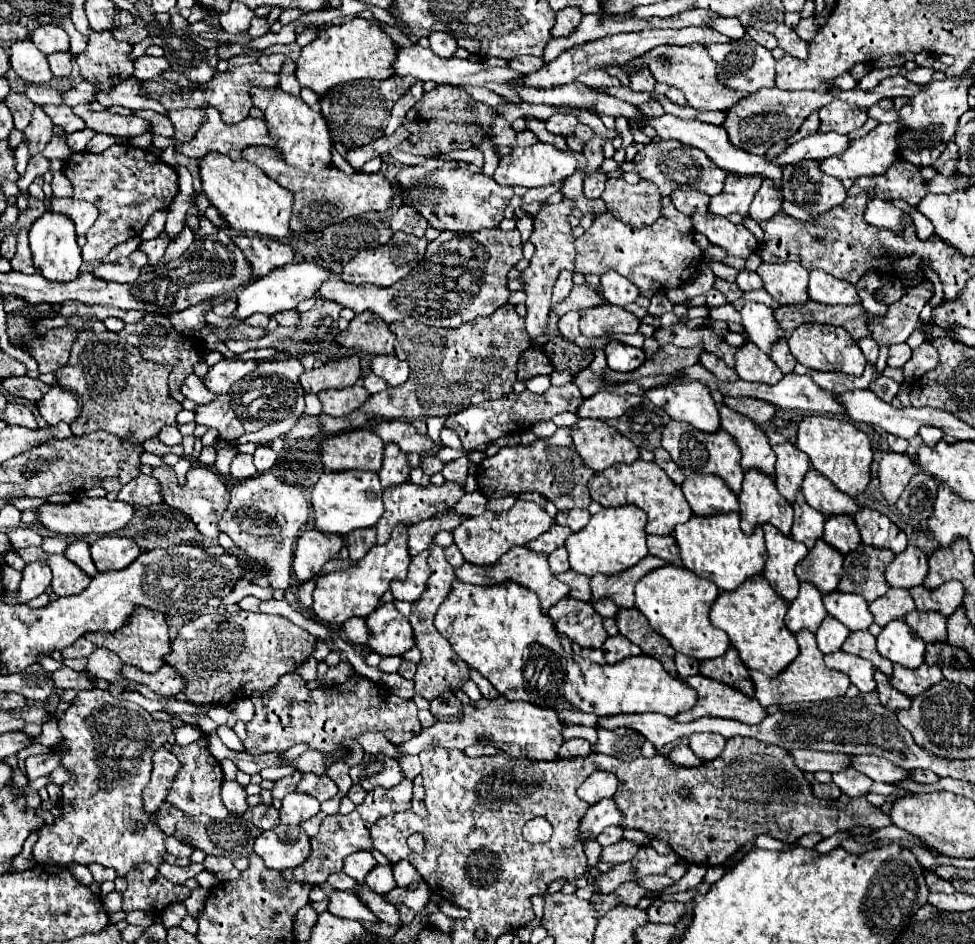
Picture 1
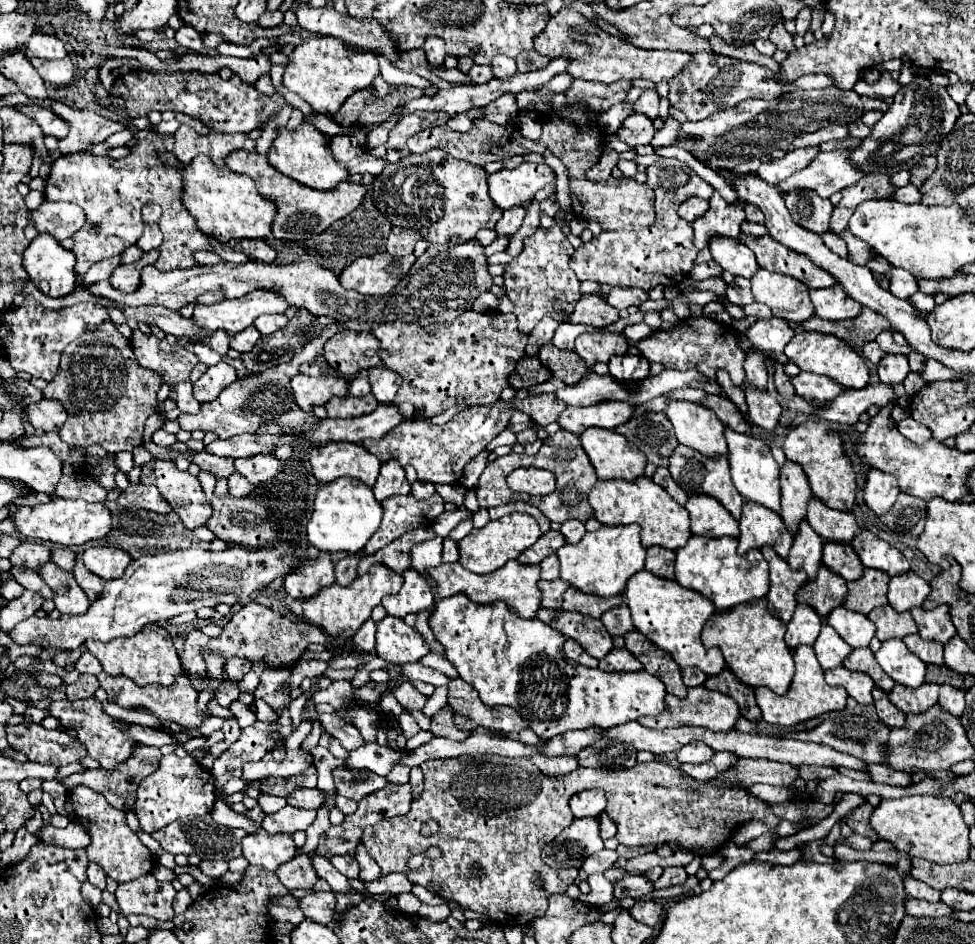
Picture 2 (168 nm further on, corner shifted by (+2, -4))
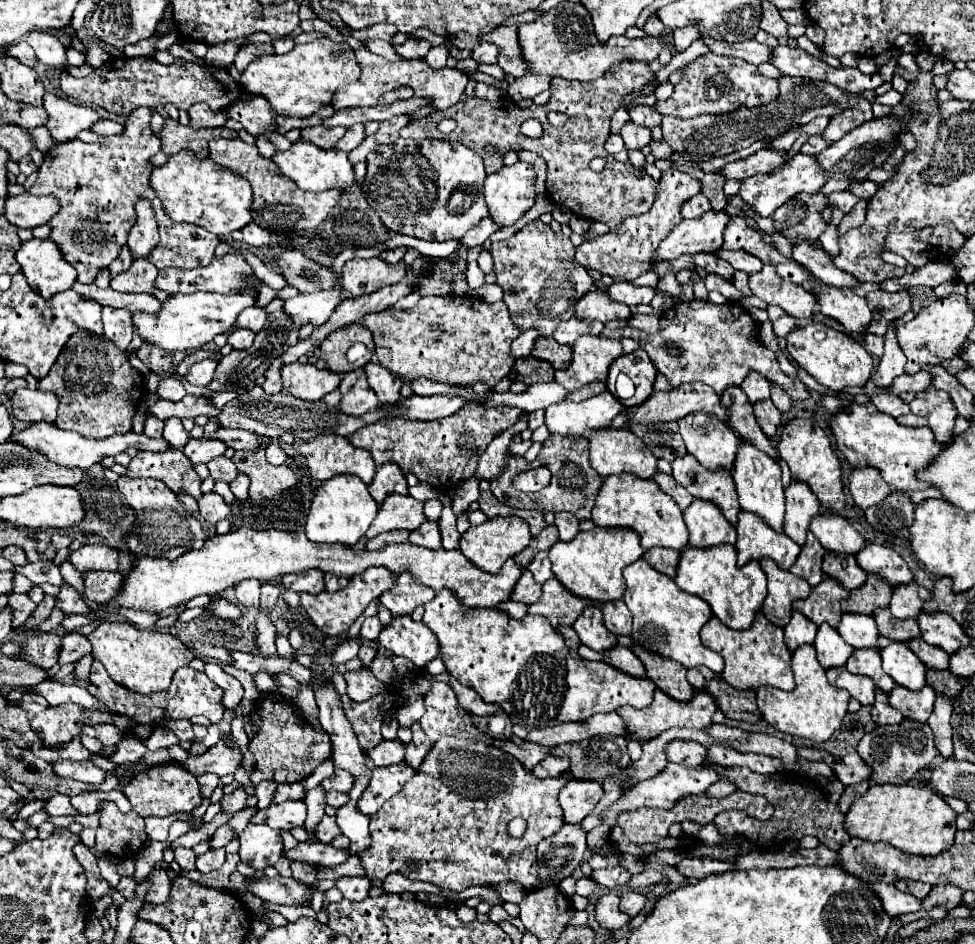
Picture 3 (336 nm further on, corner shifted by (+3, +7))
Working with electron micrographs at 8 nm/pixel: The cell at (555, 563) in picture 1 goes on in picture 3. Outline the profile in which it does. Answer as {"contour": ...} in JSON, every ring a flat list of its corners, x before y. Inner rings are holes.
{"contour":[[547,550,545,552,537,552,535,560,529,564,529,570,533,574,533,580,537,580,537,584,543,584,549,578,553,578,553,572,551,572,551,564,549,564,547,554,549,554]]}

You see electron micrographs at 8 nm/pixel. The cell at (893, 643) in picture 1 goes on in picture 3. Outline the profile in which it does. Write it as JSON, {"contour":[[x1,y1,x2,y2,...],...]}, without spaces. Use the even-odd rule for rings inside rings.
{"contour":[[891,642,881,650,883,670,895,680,895,684,907,690,921,690,925,686,925,664,907,648,905,642]]}

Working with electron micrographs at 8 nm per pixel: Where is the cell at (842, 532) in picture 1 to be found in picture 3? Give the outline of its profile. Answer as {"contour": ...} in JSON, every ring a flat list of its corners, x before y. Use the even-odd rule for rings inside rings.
{"contour":[[829,554,823,558,823,572,837,580,845,590,855,590,861,588,861,584,865,584,867,576,863,572,863,568,855,562,853,556,837,556,837,554]]}

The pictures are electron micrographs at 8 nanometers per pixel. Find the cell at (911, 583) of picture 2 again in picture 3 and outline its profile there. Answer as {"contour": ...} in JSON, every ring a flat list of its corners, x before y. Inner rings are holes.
{"contour":[[915,582,907,584,907,586,899,586,893,590,893,598,891,598,891,614,899,620,907,620,907,618,917,618,923,610,923,604,931,598,931,594,923,588,917,586]]}

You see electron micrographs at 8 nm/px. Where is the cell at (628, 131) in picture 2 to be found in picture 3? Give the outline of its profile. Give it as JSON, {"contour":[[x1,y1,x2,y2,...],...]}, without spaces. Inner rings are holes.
{"contour":[[633,122,623,126,621,136,623,136,627,150,641,150,643,146,647,146,651,142,651,130,645,126,637,126]]}

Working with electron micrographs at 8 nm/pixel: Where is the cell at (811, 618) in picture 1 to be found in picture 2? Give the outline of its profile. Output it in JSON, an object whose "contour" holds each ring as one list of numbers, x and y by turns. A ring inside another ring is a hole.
{"contour":[[798,605,790,623,788,623,786,645,790,649,794,649,802,643,812,645,820,633,820,627,822,627,822,619,818,619,818,613,810,611,810,607]]}

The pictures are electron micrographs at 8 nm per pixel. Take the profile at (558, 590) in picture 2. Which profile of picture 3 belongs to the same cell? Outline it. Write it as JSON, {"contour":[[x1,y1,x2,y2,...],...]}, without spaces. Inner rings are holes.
{"contour":[[523,570,521,578,517,580,515,588,513,588,513,596,515,602,523,602,523,604,533,604,541,598,541,584,537,584,531,576,529,570]]}

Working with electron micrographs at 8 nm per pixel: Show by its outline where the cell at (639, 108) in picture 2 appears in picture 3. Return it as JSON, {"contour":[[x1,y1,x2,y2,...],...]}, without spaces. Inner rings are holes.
{"contour":[[633,106,631,108,631,120,639,126,647,126,647,128,655,128,655,126,661,126,661,120,663,116,657,114,651,106]]}

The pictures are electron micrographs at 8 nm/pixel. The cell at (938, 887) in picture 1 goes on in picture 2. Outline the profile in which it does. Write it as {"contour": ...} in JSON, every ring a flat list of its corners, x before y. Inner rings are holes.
{"contour":[[906,877,904,879,906,885,906,893,914,899,926,899,926,901,940,901,940,891,934,891,930,885,922,883,920,879,914,877]]}

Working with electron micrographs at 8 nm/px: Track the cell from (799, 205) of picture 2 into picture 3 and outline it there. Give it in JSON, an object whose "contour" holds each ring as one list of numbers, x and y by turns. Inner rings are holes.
{"contour":[[797,194,793,200,785,202,773,212,775,230,791,244,801,240,815,242,827,226,827,222,821,218,823,208,827,208,825,194]]}

